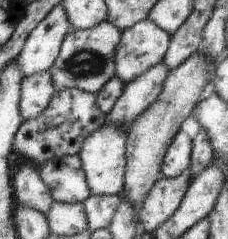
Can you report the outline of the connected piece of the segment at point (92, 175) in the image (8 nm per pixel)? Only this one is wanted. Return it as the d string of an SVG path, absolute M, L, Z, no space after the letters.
M117 125L102 126L85 139L83 148L78 155L83 163L89 192L93 196L113 196L119 195L123 191L125 166L127 164L125 158L127 135L128 133L121 130Z

